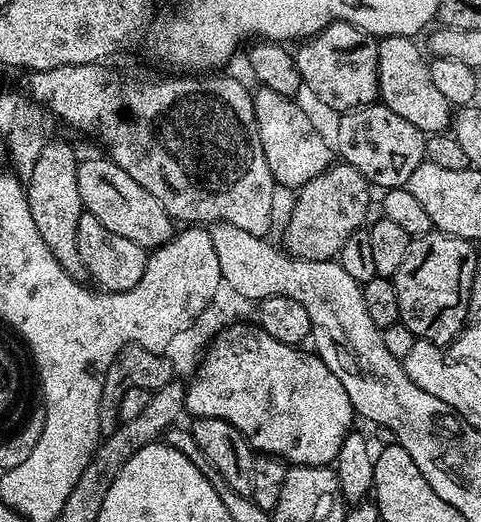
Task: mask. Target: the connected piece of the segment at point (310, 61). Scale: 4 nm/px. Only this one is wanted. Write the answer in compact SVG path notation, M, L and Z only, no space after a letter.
M331 23L323 27L312 38L303 40L295 48L296 68L300 74L300 82L308 87L328 107L333 107L336 113L353 111L355 107L364 107L368 103L377 102L380 90L378 89L378 49L377 40L367 35L362 29L358 29L349 23Z

